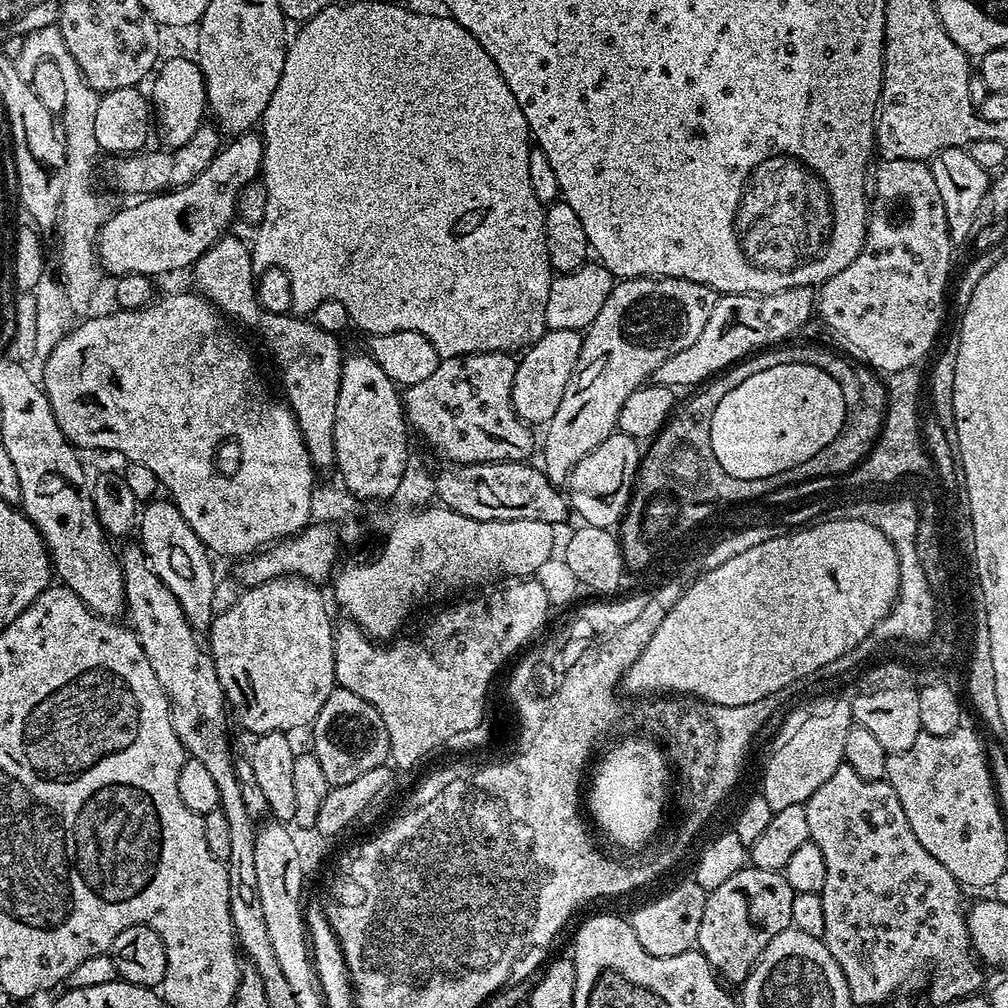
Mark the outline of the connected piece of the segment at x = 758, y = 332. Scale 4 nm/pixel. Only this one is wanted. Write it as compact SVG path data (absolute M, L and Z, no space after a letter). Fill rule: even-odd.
M812 288L778 290L761 296L751 292L721 295L710 314L710 322L706 322L698 339L686 346L686 350L678 350L678 354L666 358L666 362L654 370L651 379L673 390L695 389L745 358L791 341L791 336L799 328L806 327L811 316L813 319L815 307L816 297Z

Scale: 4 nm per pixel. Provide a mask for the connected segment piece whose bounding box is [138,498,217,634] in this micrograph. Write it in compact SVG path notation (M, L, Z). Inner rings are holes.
M156 498L145 503L139 513L138 532L140 528L140 537L138 537L138 543L144 549L145 554L148 555L148 564L154 570L154 574L158 574L158 578L162 578L162 582L166 582L166 590L171 590L174 593L174 598L178 598L178 602L182 606L182 614L186 614L192 629L197 634L207 633L212 626L214 609L217 607L217 605L215 606L216 572L212 569L213 557L198 538L198 534L194 534L194 530L190 530L186 518L182 518L178 506L173 504L171 499L160 499Z

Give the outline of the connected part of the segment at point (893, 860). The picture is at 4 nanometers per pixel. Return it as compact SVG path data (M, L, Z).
M843 763L838 770L834 770L834 774L830 774L830 778L826 778L826 782L822 782L822 786L818 786L818 790L814 790L814 794L804 805L804 809L806 810L806 822L810 822L810 839L816 843L818 850L822 850L822 858L826 858L826 886L822 886L822 890L819 892L822 898L822 910L826 913L826 930L822 939L830 950L834 962L838 962L838 966L846 978L846 986L850 990L853 1005L880 1003L883 1005L899 993L896 991L919 968L924 968L927 964L933 976L933 980L928 984L928 996L934 1003L946 1006L964 996L979 993L980 987L984 984L984 976L980 973L981 961L974 955L972 940L968 937L965 905L960 905L962 886L956 881L954 874L950 874L950 870L946 870L946 866L942 866L942 862L938 862L938 858L934 858L934 854L930 854L923 848L922 842L918 842L914 830L910 830L910 822L906 822L902 802L898 802L898 794L894 794L887 779L868 780L862 774L854 771L849 764Z

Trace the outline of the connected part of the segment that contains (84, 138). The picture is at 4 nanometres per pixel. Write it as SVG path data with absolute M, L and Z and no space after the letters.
M51 24L43 27L41 30L32 31L23 37L21 41L22 48L20 54L16 56L16 60L20 70L26 74L30 74L33 68L40 63L41 60L52 60L63 76L65 83L66 102L60 113L60 128L62 131L62 139L64 142L64 153L66 154L66 182L63 184L63 206L61 208L61 219L58 224L58 233L60 232L60 242L58 244L58 274L62 285L43 283L39 291L35 293L37 298L37 335L35 335L35 356L37 361L43 362L48 359L54 348L58 346L61 338L71 331L71 322L89 302L92 294L95 292L100 278L104 276L99 264L99 257L96 253L96 246L101 226L108 220L112 214L112 208L109 208L104 197L94 194L94 168L96 166L96 156L99 157L100 151L97 146L97 138L94 133L95 111L98 110L98 102L101 95L96 93L92 87L84 80L81 74L81 68L78 66L74 56L66 50L65 39L62 38L62 32L59 25Z

